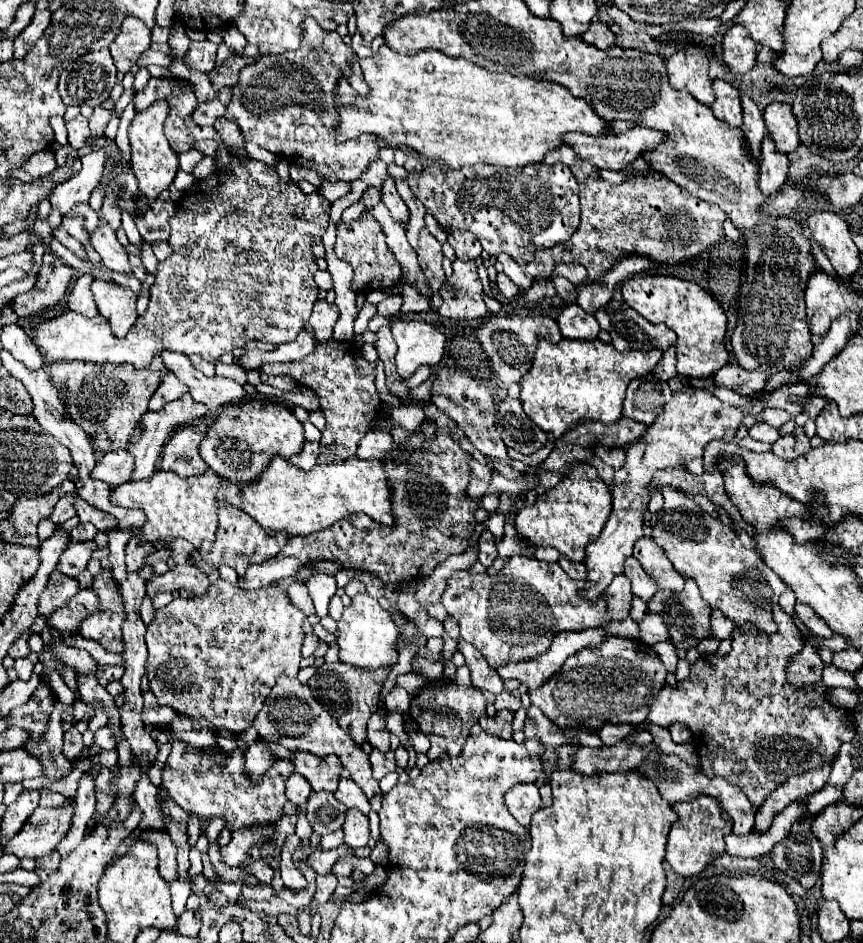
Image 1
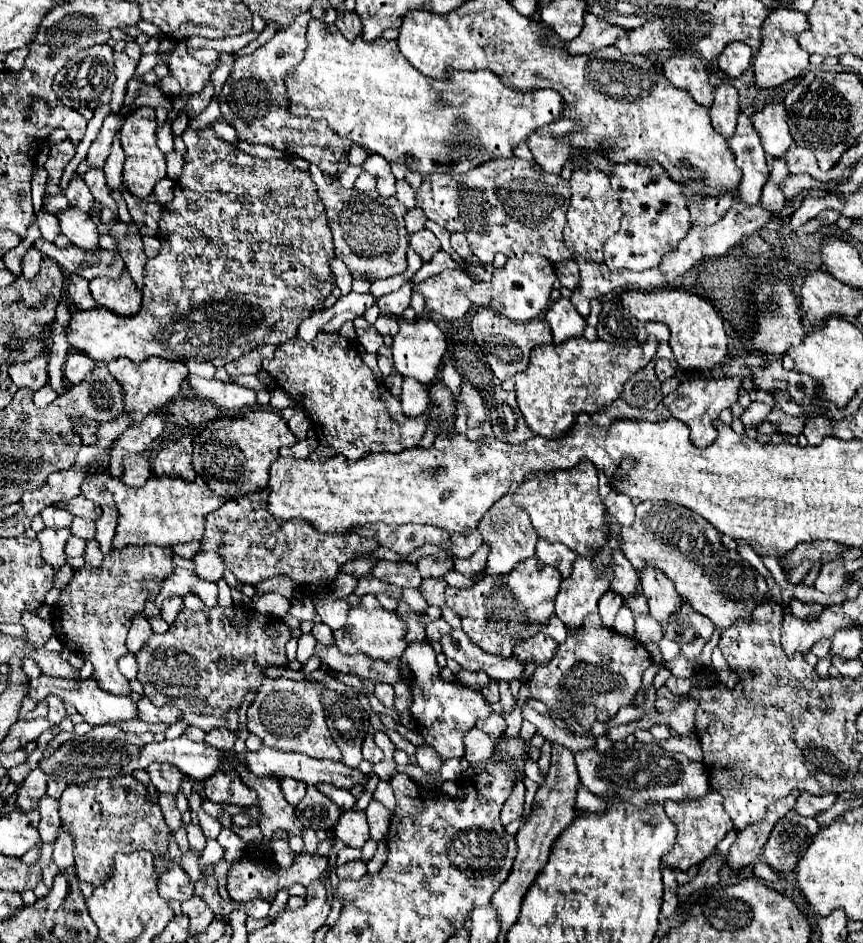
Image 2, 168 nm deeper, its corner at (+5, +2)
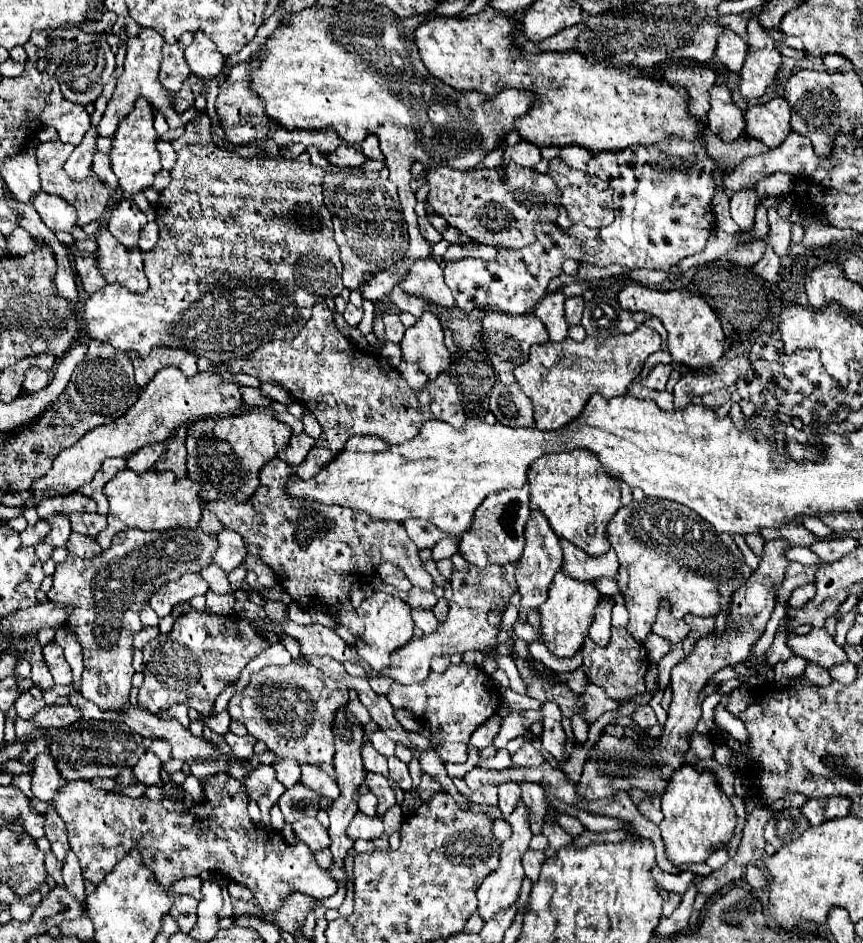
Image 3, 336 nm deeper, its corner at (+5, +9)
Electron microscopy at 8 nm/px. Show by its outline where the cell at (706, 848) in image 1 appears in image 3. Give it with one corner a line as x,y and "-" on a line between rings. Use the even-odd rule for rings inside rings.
681,767
681,769
677,769
673,773
671,785
663,793
663,815
665,815
665,819
659,823
659,829
661,829
661,835
663,835
667,859
673,865
677,865
677,867
689,865
689,863
703,863
703,861
707,861
707,857
721,843
727,843
729,841
729,837
731,837
731,833
735,829
733,803
723,793
723,789
719,787
717,779
711,773
697,773
693,767

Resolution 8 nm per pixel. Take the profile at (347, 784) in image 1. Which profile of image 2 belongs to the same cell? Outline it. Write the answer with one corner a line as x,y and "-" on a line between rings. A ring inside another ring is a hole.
317,784
315,788
319,788
319,792
323,792
329,800
339,804
341,810
351,810
353,804
355,804
355,798
349,790
341,790
341,788
335,788
331,784

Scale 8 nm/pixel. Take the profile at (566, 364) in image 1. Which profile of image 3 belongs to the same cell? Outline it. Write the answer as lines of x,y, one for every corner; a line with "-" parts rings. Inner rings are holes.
641,325
631,335
613,337
609,345
601,343
595,337
587,337
581,343
567,339
561,343
561,349
557,349
555,343
531,345
529,359
519,367
515,367
513,373
523,393
533,403
535,427
541,431
555,431
573,421
593,393
599,393
607,399
615,395
625,395
627,387
643,369
645,359
659,349
661,349
659,333
647,325

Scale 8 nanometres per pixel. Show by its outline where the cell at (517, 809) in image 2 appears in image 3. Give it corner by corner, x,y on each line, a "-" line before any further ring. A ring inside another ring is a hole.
507,781
503,785
499,785
499,809
503,813
503,817
511,815
513,809
519,805
521,801
521,787
513,781

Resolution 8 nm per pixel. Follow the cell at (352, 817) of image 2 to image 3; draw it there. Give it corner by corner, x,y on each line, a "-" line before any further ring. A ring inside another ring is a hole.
357,811
351,825
347,827
347,835
355,839
379,839
383,835
383,823
379,817
367,817
365,813

